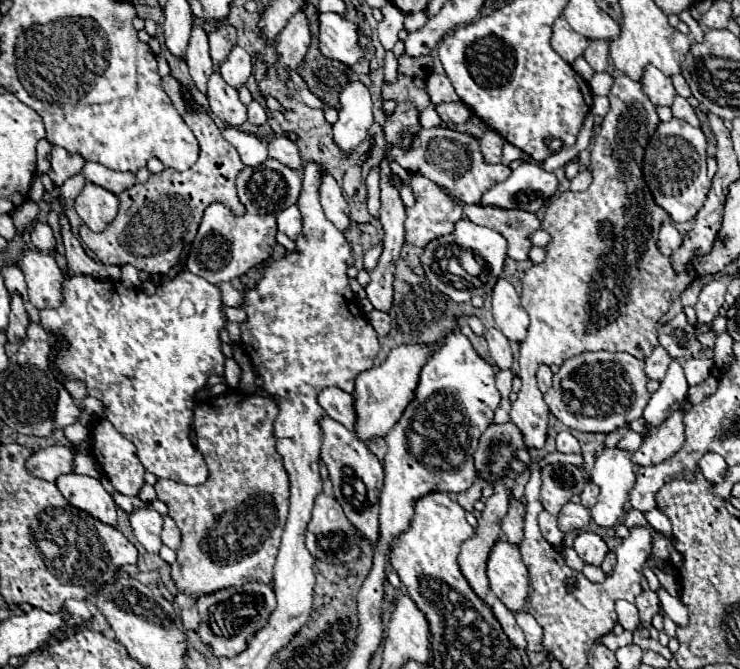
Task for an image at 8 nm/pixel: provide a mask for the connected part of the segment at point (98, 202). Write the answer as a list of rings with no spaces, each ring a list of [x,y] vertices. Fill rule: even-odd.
[[[87,183],[75,199],[75,211],[91,231],[103,231],[117,215],[119,199],[107,189]]]

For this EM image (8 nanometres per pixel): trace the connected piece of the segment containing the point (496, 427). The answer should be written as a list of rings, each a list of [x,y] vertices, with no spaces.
[[[511,421],[503,425],[489,423],[479,439],[477,453],[473,455],[479,477],[489,485],[495,481],[505,481],[505,485],[509,485],[509,491],[513,491],[517,473],[509,469],[509,463],[511,459],[515,459],[517,449],[527,449],[517,425],[513,425]]]

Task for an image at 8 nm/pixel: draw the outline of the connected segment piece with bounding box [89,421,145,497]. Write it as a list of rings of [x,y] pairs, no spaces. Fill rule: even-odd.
[[[101,421],[91,429],[89,451],[119,493],[131,497],[139,493],[145,469],[135,455],[135,445],[119,435],[109,421]]]

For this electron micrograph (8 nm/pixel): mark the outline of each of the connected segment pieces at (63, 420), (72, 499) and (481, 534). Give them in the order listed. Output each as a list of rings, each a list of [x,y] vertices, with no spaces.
[[[61,387],[59,389],[59,399],[57,399],[57,405],[55,405],[55,417],[53,417],[55,427],[63,429],[63,427],[67,427],[71,423],[77,423],[79,415],[81,415],[79,407],[71,399],[71,395]]]
[[[61,475],[57,477],[57,487],[69,505],[85,511],[87,515],[99,519],[105,525],[117,523],[117,505],[113,497],[103,489],[103,485],[87,475]]]
[[[495,485],[493,489],[495,489],[495,493],[485,501],[485,509],[479,517],[475,535],[461,545],[461,553],[457,559],[459,569],[463,571],[463,577],[469,581],[471,589],[481,599],[485,599],[485,595],[489,591],[489,581],[485,575],[487,557],[489,557],[493,543],[501,535],[499,521],[507,513],[507,503],[509,503],[509,495],[511,495],[505,489],[505,485]]]

